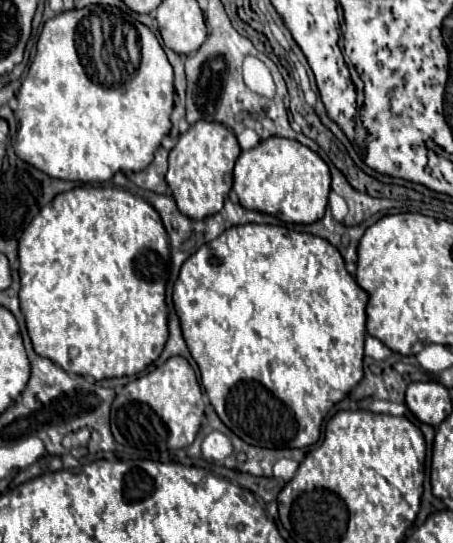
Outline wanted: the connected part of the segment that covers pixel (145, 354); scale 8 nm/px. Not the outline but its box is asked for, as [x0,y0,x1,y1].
[19,184,169,379]

